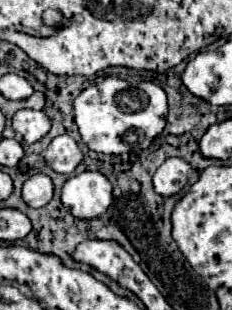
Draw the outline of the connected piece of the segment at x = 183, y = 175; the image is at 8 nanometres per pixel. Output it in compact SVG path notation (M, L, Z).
M177 157L167 159L153 175L153 187L161 197L177 195L189 179L189 163Z

